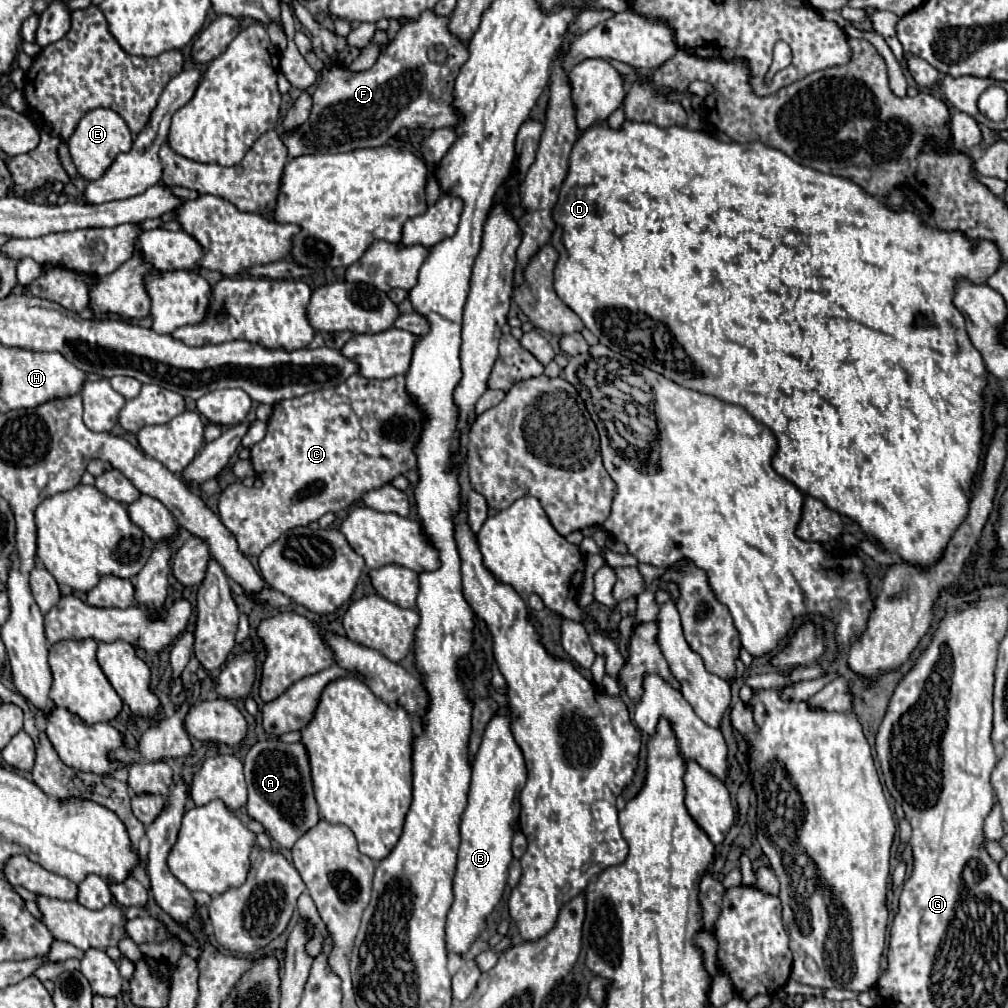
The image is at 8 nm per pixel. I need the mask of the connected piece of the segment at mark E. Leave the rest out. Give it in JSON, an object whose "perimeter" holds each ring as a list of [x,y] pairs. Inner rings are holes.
{"perimeter":[[[97,107],[97,109],[91,109],[87,111],[81,121],[77,123],[73,135],[69,137],[69,153],[73,157],[73,163],[79,171],[81,177],[85,177],[87,181],[93,181],[93,179],[99,179],[105,169],[113,163],[113,159],[119,155],[119,153],[127,153],[131,149],[131,133],[125,125],[125,121],[121,119],[119,113],[115,113],[113,109],[105,109],[105,107]]]}

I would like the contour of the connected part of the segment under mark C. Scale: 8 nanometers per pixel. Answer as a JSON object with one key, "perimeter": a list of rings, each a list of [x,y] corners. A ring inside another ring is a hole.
{"perimeter":[[[351,375],[345,383],[335,385],[335,387],[327,387],[327,389],[319,389],[319,391],[311,391],[305,393],[303,397],[295,397],[295,399],[283,399],[279,403],[273,405],[273,413],[267,421],[267,435],[261,443],[257,443],[251,449],[251,463],[257,471],[257,475],[263,481],[263,487],[255,489],[255,487],[245,487],[241,483],[231,483],[227,485],[227,489],[223,489],[223,493],[219,495],[219,517],[223,521],[223,525],[237,537],[239,543],[239,551],[247,557],[251,555],[259,555],[267,545],[275,543],[285,531],[293,529],[293,527],[305,527],[311,521],[317,521],[321,515],[325,513],[337,513],[341,509],[351,507],[353,503],[357,503],[361,499],[361,495],[365,491],[371,491],[373,487],[381,487],[385,483],[389,483],[395,475],[407,473],[409,469],[415,469],[415,455],[413,455],[413,447],[421,435],[421,427],[423,427],[423,417],[419,417],[421,413],[417,411],[417,407],[413,403],[409,403],[409,399],[405,399],[405,377],[391,377],[391,379],[365,379],[359,375]]]}

